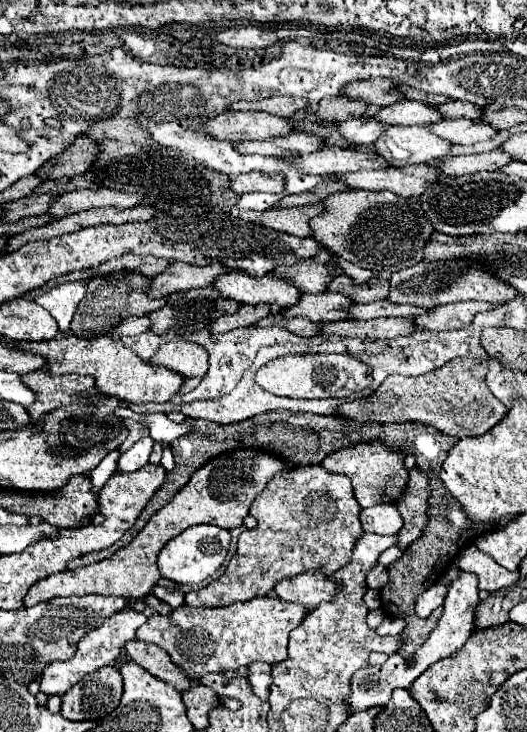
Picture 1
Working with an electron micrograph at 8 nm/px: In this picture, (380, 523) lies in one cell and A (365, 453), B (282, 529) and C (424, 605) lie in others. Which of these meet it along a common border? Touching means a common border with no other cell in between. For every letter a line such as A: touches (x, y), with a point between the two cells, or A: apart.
A: touches (377, 504)
B: touches (360, 520)
C: apart

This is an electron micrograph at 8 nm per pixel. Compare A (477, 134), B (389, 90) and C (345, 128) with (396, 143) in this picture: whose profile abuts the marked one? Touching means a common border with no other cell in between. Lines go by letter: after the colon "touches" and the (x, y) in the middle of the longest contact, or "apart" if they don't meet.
A: touches (437, 135)
B: apart
C: touches (378, 136)

